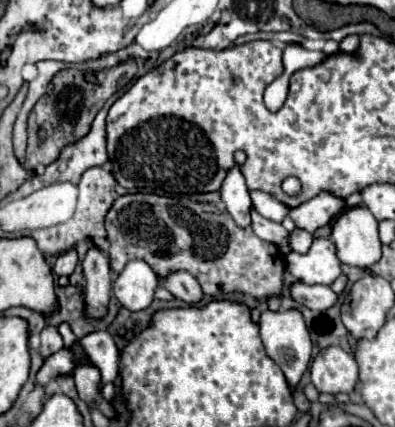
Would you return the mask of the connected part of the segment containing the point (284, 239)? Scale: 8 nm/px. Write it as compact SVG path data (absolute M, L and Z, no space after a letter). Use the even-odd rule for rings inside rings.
M252 209L252 225L250 227L260 239L278 245L282 249L282 253L290 253L290 249L288 249L288 231L280 223L268 221L266 217L260 217L260 213L256 213Z

